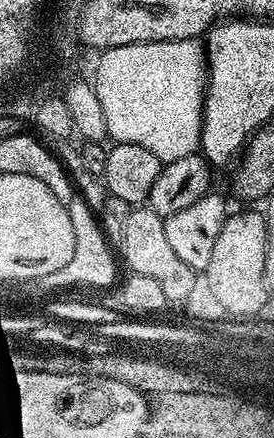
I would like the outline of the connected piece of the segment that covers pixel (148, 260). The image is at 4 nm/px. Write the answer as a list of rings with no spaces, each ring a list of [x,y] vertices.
[[[132,208],[129,212],[128,225],[125,228],[125,236],[121,243],[121,258],[127,261],[127,270],[133,274],[150,276],[157,280],[165,291],[165,300],[169,304],[175,302],[186,303],[197,283],[197,272],[185,264],[185,260],[177,257],[177,251],[169,245],[169,239],[165,236],[164,217],[150,208]]]

